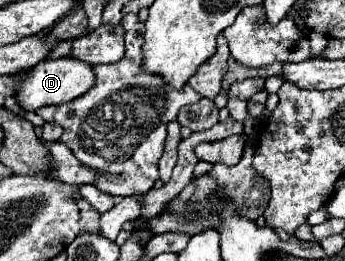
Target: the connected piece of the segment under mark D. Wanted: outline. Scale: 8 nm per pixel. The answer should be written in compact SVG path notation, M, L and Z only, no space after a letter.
M72 56L60 58L60 60L50 60L50 62L40 62L38 66L34 66L32 72L22 72L22 74L24 74L24 78L18 84L16 100L28 112L34 112L48 104L70 102L70 100L86 94L88 88L92 88L96 84L96 74L94 74L92 66L88 66L86 62L80 62Z

